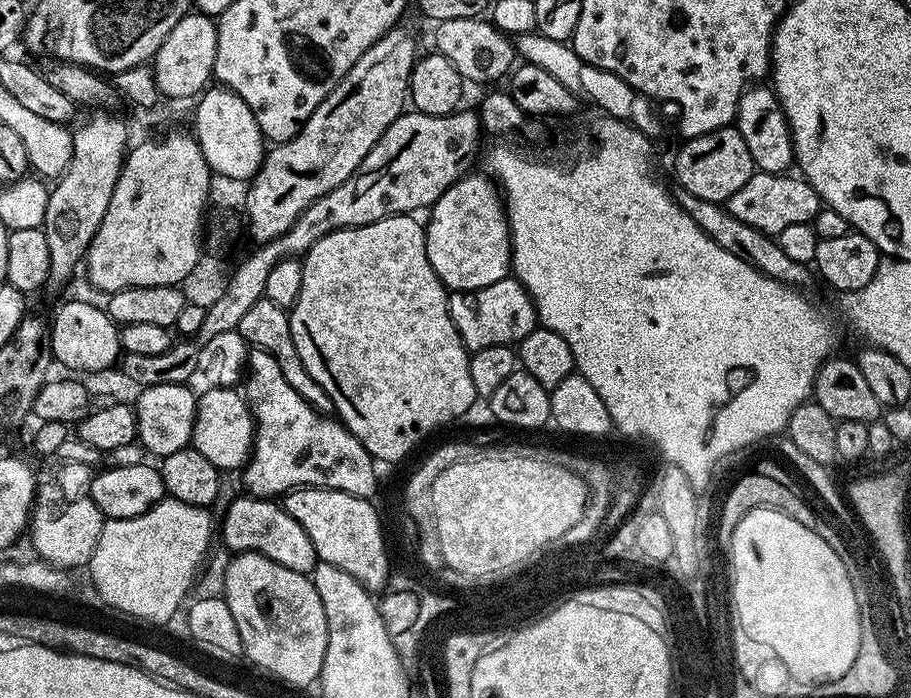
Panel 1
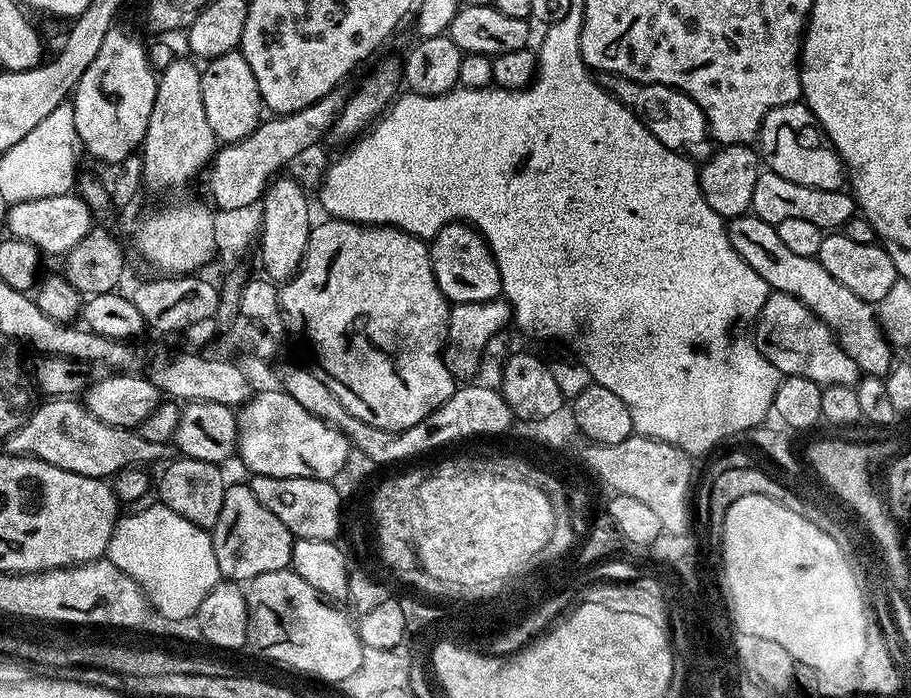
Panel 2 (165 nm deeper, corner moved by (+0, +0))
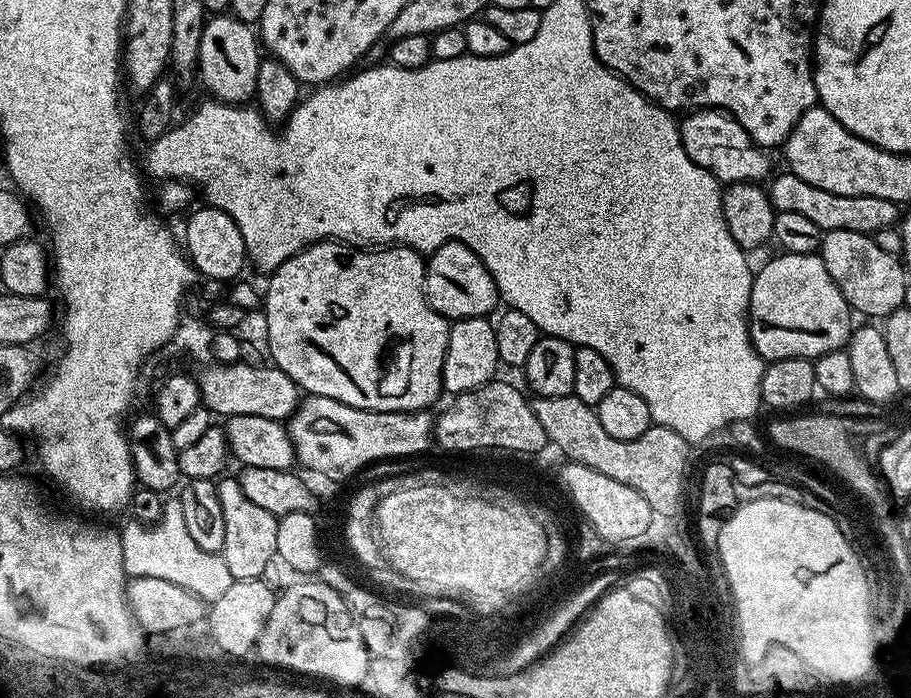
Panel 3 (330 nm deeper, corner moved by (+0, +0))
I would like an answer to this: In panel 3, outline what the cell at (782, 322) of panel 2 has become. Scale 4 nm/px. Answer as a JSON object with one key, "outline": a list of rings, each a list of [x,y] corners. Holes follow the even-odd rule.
{"outline":[[[784,252],[761,266],[752,278],[746,316],[752,319],[750,343],[761,361],[802,358],[815,361],[817,356],[844,348],[854,331],[854,313],[842,290],[830,278],[826,262],[815,252]]]}

